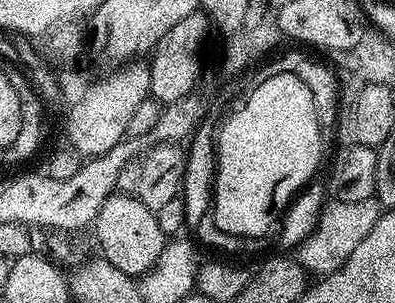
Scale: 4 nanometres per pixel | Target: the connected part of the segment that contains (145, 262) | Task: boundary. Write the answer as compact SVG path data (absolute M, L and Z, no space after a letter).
M121 193L107 197L100 213L94 218L92 231L98 234L98 243L102 246L101 258L107 259L112 265L116 265L116 269L120 269L120 273L131 277L142 277L153 270L168 242L168 236L162 232L158 224L157 214L149 211L134 195L123 195Z

